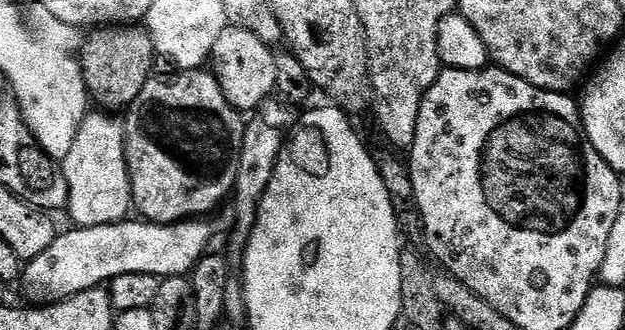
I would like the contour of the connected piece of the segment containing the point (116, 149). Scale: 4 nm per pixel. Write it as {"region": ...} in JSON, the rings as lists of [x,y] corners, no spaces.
{"region":[[[91,110],[79,123],[77,134],[73,138],[73,146],[69,146],[69,154],[61,162],[63,177],[67,183],[66,215],[71,215],[71,224],[80,228],[105,226],[128,219],[132,211],[131,178],[127,174],[127,159],[125,158],[124,121],[114,120],[114,115],[103,110]]]}

